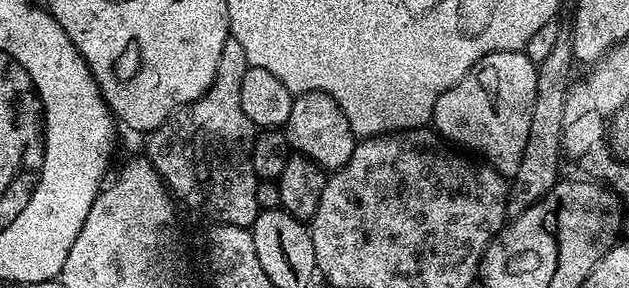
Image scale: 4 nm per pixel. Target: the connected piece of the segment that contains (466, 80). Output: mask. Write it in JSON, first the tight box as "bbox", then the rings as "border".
{"bbox":[431,50,538,180],"border":[[[499,50],[482,56],[454,88],[446,88],[438,96],[431,125],[445,143],[479,156],[511,180],[518,172],[518,164],[522,164],[526,136],[530,136],[534,96],[538,92],[536,67],[537,63],[531,62],[523,50]]]}

